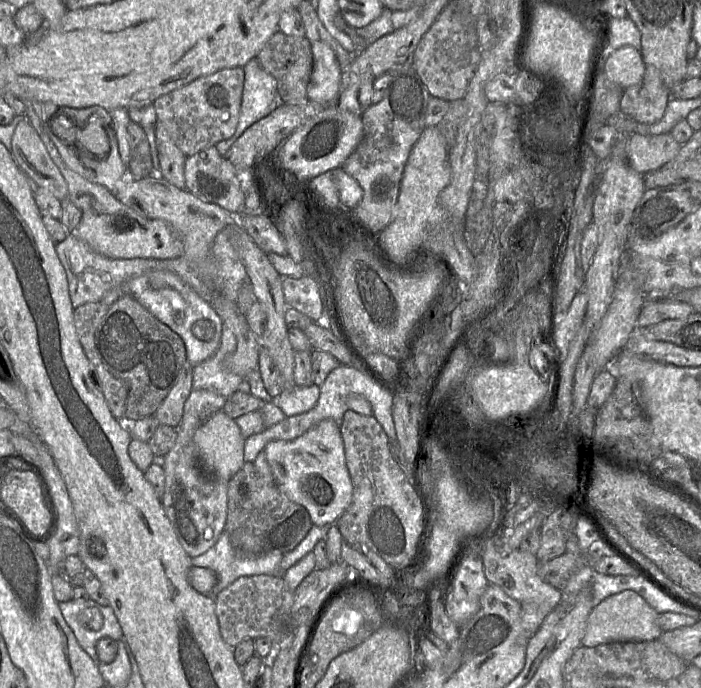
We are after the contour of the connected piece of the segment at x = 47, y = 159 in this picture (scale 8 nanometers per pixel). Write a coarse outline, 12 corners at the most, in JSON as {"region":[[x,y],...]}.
{"region":[[28,119],[15,127],[10,152],[38,187],[60,201],[64,177]]}

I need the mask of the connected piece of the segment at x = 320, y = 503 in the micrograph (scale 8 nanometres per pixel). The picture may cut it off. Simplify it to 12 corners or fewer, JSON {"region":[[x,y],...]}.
{"region":[[340,427],[263,452],[278,489],[330,527],[351,505]]}

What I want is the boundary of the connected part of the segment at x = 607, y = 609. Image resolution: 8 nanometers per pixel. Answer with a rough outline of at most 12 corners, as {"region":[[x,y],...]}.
{"region":[[626,590],[592,609],[581,645],[651,641],[659,614]]}

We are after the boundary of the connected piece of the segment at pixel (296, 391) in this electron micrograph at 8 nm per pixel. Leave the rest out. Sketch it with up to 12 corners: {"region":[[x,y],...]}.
{"region":[[284,388],[273,398],[287,417],[306,413],[318,401],[320,388]]}

